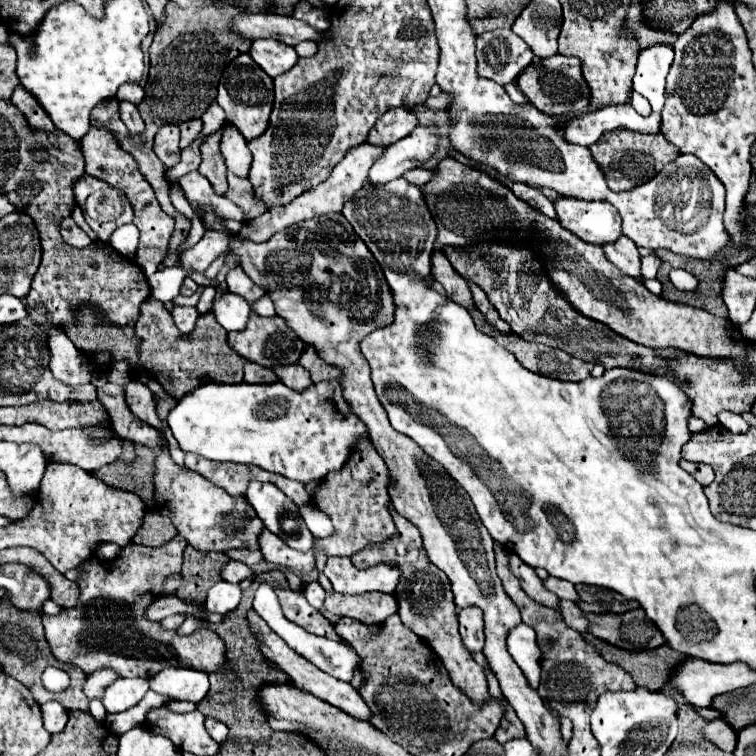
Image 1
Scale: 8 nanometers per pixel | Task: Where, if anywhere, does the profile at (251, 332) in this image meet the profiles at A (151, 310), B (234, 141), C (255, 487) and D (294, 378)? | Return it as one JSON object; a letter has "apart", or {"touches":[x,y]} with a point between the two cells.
{"A":{"touches":[233,349]},"B":"apart","C":"apart","D":{"touches":[285,364]}}

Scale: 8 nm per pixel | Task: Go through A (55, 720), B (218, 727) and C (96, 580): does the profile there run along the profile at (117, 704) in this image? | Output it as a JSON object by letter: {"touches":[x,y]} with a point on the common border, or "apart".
{"A":"apart","B":"apart","C":{"touches":[132,677]}}

